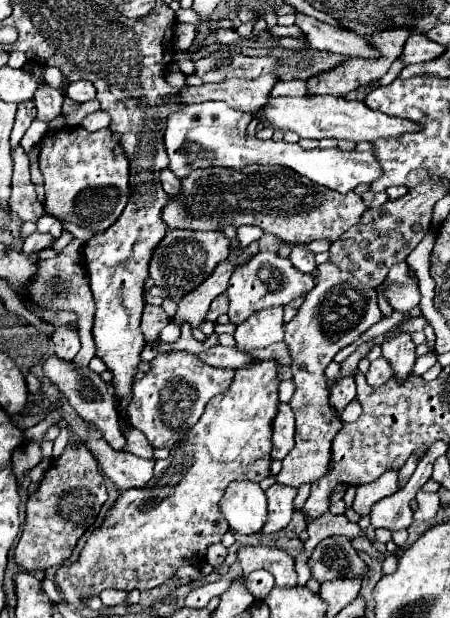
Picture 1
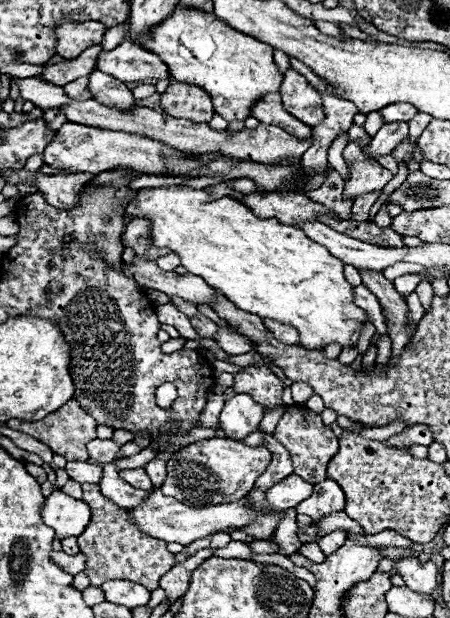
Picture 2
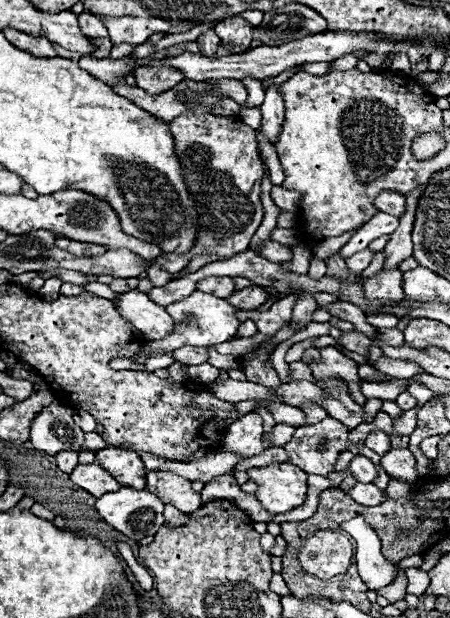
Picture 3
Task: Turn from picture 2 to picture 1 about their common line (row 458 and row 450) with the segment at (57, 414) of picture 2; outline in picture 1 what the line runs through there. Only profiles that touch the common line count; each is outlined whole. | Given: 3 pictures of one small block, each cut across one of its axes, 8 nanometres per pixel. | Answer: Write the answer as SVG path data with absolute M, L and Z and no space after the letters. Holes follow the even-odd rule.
M68 446L66 452L60 458L56 458L56 464L50 464L36 494L32 494L26 500L26 522L24 522L24 530L16 546L16 562L30 572L64 564L72 556L72 550L76 548L80 536L96 522L96 516L102 504L106 502L106 498L108 496L106 496L104 478L98 472L98 464L94 456L90 454L90 450L86 446L78 446L78 448Z

